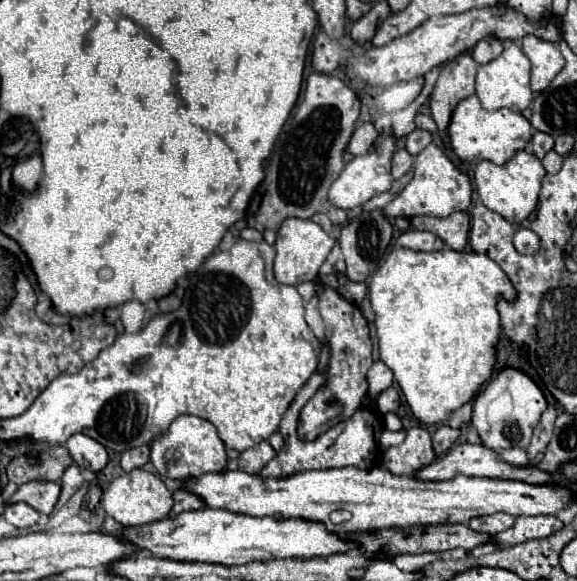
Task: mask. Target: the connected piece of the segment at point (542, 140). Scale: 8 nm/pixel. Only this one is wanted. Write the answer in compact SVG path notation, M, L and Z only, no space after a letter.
M534 131L532 135L532 151L538 159L544 159L544 155L554 147L554 139L548 133L542 131Z

